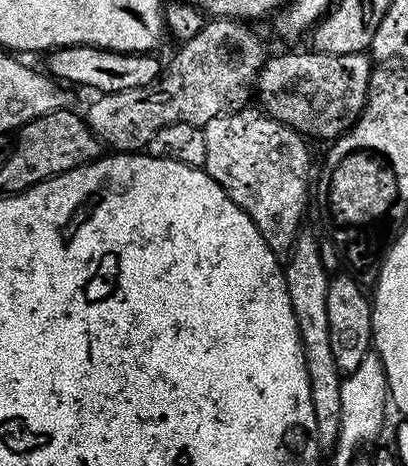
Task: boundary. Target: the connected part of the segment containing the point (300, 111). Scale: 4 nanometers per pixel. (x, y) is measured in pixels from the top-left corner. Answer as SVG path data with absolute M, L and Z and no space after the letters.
M309 49L298 50L295 54L278 54L267 57L256 79L257 105L270 118L280 124L291 126L297 134L310 138L333 140L350 130L366 109L366 93L370 87L372 59L369 53L348 52L347 54L320 54Z

